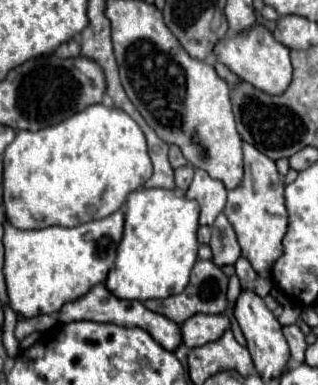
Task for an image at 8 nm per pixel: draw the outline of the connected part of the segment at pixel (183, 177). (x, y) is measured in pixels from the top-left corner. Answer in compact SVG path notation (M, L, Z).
M184 165L184 167L178 167L176 171L174 171L174 177L176 177L176 187L180 187L180 189L188 189L188 185L190 185L190 181L192 181L192 175L194 175L194 169L190 167L190 165Z

